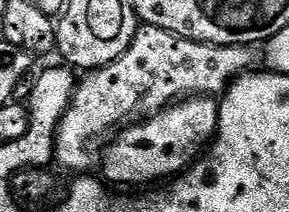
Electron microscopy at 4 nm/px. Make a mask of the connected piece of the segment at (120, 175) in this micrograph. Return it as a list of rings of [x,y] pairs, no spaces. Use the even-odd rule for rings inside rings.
[[[189,97],[156,115],[125,127],[103,152],[100,170],[114,184],[146,184],[183,173],[219,131],[219,103],[213,97]]]

